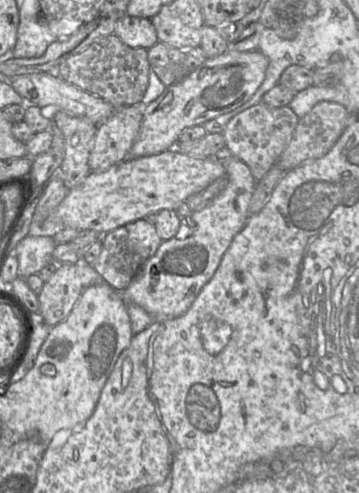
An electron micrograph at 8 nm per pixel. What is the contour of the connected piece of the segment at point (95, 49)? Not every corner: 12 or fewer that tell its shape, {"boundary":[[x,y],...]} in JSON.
{"boundary":[[115,34],[56,69],[116,108],[141,104],[148,49]]}

